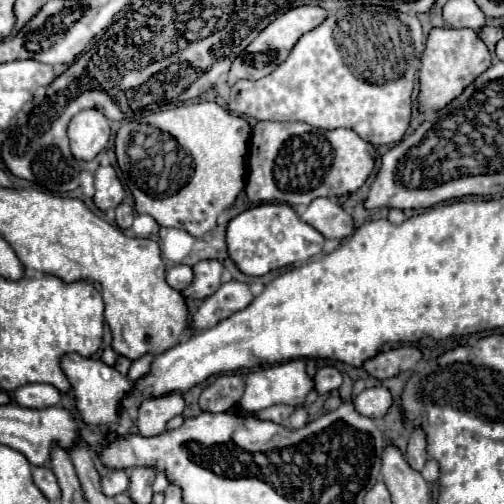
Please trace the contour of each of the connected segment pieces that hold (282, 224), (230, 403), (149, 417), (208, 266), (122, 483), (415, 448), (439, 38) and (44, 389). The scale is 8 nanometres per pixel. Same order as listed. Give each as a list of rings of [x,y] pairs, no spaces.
[[[262,203],[252,207],[228,225],[226,243],[230,259],[246,275],[266,275],[272,269],[282,269],[286,265],[308,261],[314,255],[320,255],[324,249],[324,235],[304,223],[290,205],[284,203]]]
[[[220,375],[214,383],[210,383],[200,395],[202,411],[222,413],[236,405],[244,393],[244,377],[242,375]]]
[[[170,393],[168,397],[158,397],[144,401],[138,409],[138,433],[142,437],[154,437],[166,431],[166,423],[184,411],[184,399],[180,393]]]
[[[204,259],[198,261],[192,269],[194,269],[194,281],[184,291],[180,291],[182,297],[196,297],[196,299],[210,297],[220,287],[224,265],[220,261]]]
[[[112,469],[102,477],[102,489],[106,495],[120,495],[128,489],[128,471]]]
[[[412,429],[406,459],[412,465],[412,469],[422,471],[422,467],[426,463],[426,433],[424,433],[424,429]]]
[[[432,29],[422,51],[420,65],[420,105],[422,111],[440,109],[456,99],[480,73],[492,65],[492,57],[482,39],[472,29]]]
[[[30,383],[30,385],[22,385],[14,391],[14,399],[18,405],[22,407],[30,407],[30,409],[44,409],[44,407],[54,407],[60,399],[62,393],[54,387],[54,385],[46,385],[46,383]]]

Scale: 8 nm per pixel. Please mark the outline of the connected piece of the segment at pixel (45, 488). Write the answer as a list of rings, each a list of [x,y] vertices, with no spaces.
[[[50,465],[32,467],[32,477],[34,477],[36,487],[46,495],[46,499],[50,499],[50,501],[60,499],[60,487],[56,483],[56,477],[54,477]]]

